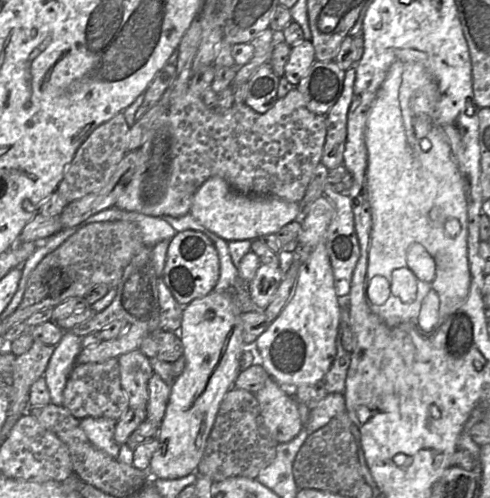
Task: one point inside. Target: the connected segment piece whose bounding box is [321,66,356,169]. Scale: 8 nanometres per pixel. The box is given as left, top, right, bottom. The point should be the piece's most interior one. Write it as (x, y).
(336, 119)

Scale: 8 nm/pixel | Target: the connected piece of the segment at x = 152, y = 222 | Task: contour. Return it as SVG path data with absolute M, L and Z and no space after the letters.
M113 206L102 210L102 213L90 216L77 225L76 232L88 224L94 222L105 222L123 220L135 223L141 232L144 246L153 248L162 240L171 240L175 231L168 222L161 217L153 217L138 212L129 212Z

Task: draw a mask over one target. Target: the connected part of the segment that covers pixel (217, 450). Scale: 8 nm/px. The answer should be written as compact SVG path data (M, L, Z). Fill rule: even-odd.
M231 389L220 403L197 470L199 474L209 477L213 482L223 481L230 477L256 479L259 472L274 460L277 446L278 442L270 435L263 423L255 395L246 390Z

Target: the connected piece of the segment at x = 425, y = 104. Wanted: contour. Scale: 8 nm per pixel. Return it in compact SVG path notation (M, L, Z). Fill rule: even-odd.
M395 61L389 68L383 82L382 82L383 85L381 85L381 90L382 90L382 93L383 93L383 90L391 90L391 93L399 93L399 100L396 101L396 104L395 103L391 103L391 101L381 101L381 98L382 95L381 94L381 91L377 93L376 97L375 97L375 100L374 100L374 103L373 103L373 107L371 109L371 112L370 112L370 115L368 117L368 121L367 121L367 127L366 127L366 148L367 148L367 153L368 153L368 166L367 166L367 185L368 185L368 190L369 190L369 200L370 200L370 205L371 205L371 210L372 210L372 229L371 229L371 243L369 245L369 251L368 251L368 267L367 267L367 280L371 281L373 277L375 276L382 276L384 278L387 279L387 281L391 281L391 276L392 276L392 272L395 270L395 269L399 269L399 268L409 268L412 272L414 272L408 265L408 261L407 261L407 252L408 252L408 249L409 247L413 244L413 243L419 243L421 244L426 250L427 252L433 257L435 258L436 254L438 251L446 251L447 255L450 256L451 258L451 266L449 269L442 269L442 268L439 268L439 267L436 267L436 275L435 275L435 278L433 281L431 282L426 282L426 281L423 281L423 280L420 280L420 279L417 279L417 295L416 295L416 298L415 300L412 302L412 303L404 303L402 302L398 297L396 297L393 293L390 292L389 294L389 297L388 299L383 303L383 304L378 304L376 305L375 303L373 303L370 298L369 298L369 293L368 293L368 290L366 292L367 294L367 297L369 299L369 305L370 305L370 308L372 309L373 313L383 322L385 323L386 325L388 325L389 327L399 327L402 323L414 323L418 328L418 318L419 318L419 315L420 315L420 311L421 311L421 308L422 308L422 304L423 304L423 300L425 299L425 297L428 295L428 293L430 291L435 291L436 294L438 295L438 298L439 298L439 309L438 309L438 316L437 316L437 319L438 319L438 325L442 324L446 319L447 317L453 312L455 311L457 308L459 308L464 302L465 300L467 299L467 296L468 296L468 293L469 293L469 286L470 286L470 271L469 271L469 263L468 263L468 227L466 226L466 220L468 220L468 210L467 210L467 202L466 202L466 197L465 197L465 192L464 192L464 183L463 183L463 179L461 177L461 174L460 174L460 171L458 169L458 166L457 164L455 164L454 160L453 160L453 154L452 154L452 149L451 149L451 144L450 144L450 138L447 134L447 131L443 130L442 127L439 125L438 121L437 121L437 105L438 103L440 102L440 94L439 94L439 90L437 88L437 85L435 83L435 81L433 80L432 76L426 72L426 70L424 69L424 67L418 63L418 62L407 62L407 63L403 63L401 61ZM431 207L439 207L441 208L441 210L443 211L443 214L444 216L446 217L446 220L449 219L449 218L455 218L459 221L460 225L461 225L461 229L460 229L460 232L458 235L456 235L455 237L449 237L447 235L447 230L445 229L444 225L445 223L435 223L433 222L430 218L429 218L429 211L431 209Z

